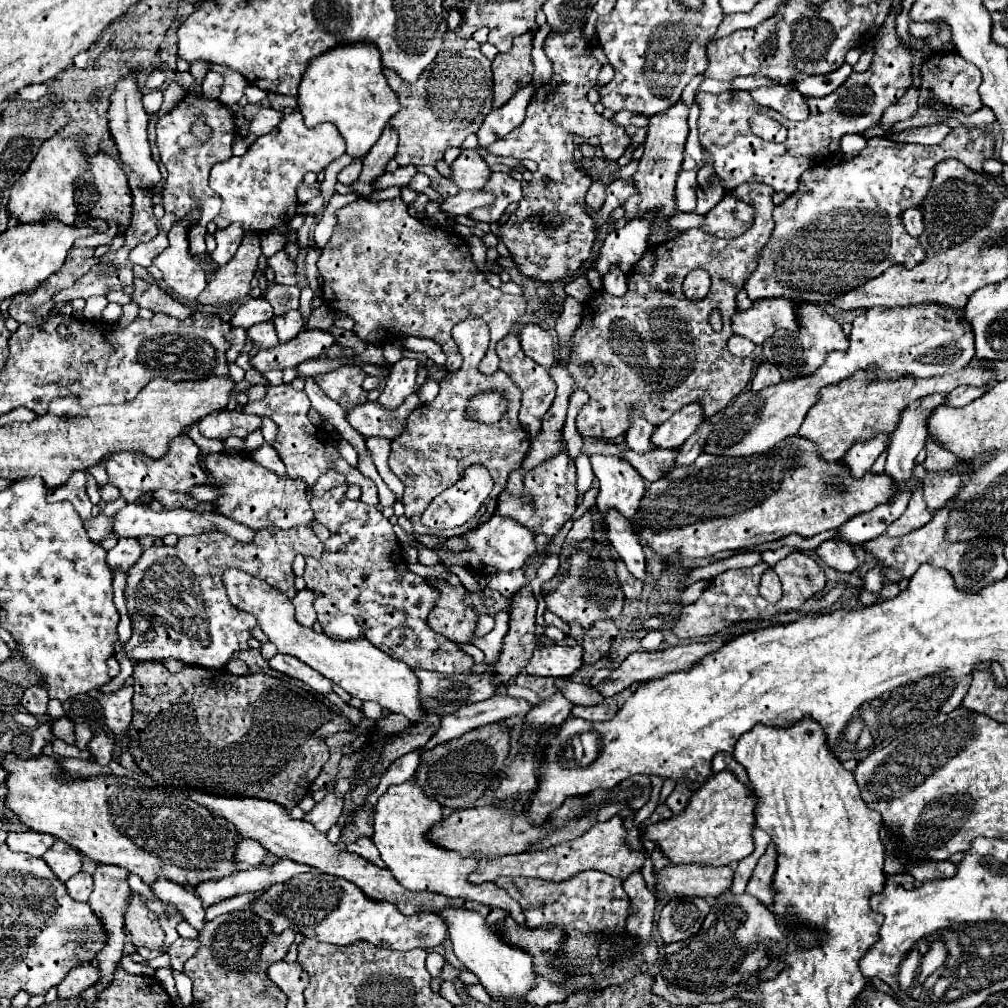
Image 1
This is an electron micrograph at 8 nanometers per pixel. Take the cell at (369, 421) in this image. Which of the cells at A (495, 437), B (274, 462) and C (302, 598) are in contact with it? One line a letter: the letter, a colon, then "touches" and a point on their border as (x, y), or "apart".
A: touches (406, 422)
B: apart
C: apart

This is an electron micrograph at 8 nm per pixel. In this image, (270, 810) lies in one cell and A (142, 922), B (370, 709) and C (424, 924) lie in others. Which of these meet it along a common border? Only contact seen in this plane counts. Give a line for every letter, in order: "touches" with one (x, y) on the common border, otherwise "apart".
A: apart
B: apart
C: touches (374, 898)

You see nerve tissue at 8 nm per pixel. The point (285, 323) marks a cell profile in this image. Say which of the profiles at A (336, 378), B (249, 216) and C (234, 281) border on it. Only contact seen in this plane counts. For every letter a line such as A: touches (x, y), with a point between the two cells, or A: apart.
A: apart
B: apart
C: apart

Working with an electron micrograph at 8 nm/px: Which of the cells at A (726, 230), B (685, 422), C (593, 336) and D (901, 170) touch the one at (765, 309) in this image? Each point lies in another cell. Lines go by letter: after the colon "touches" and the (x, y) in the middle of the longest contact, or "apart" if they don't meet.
A: apart
B: apart
C: touches (731, 322)
D: touches (775, 296)

